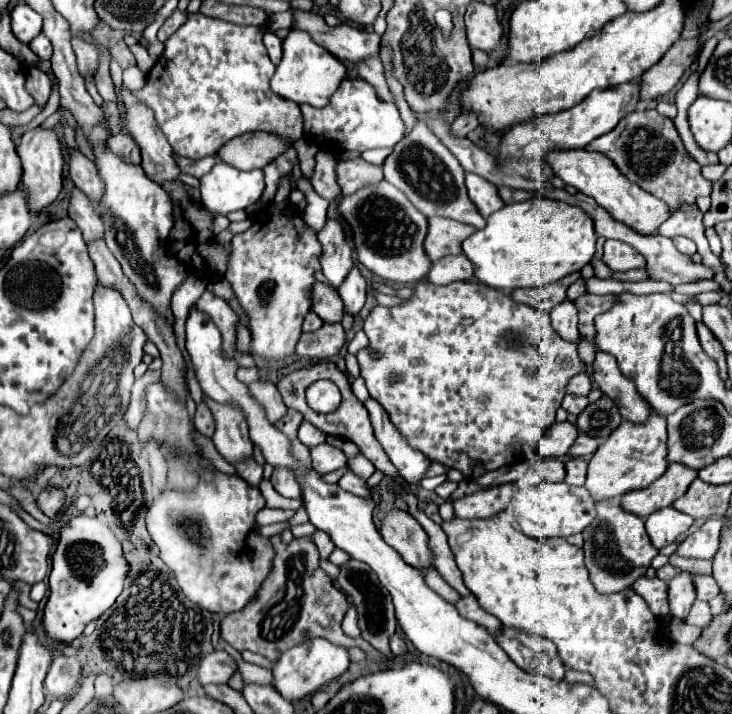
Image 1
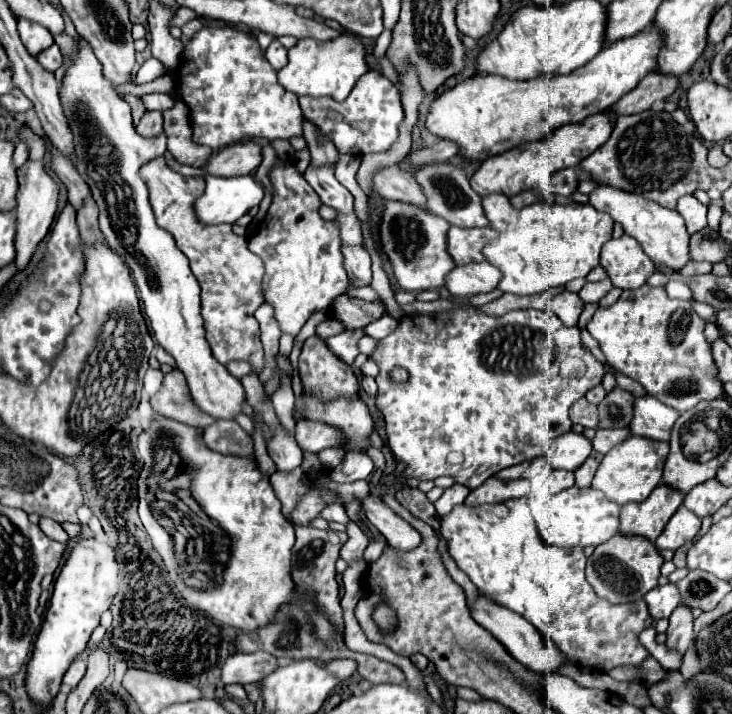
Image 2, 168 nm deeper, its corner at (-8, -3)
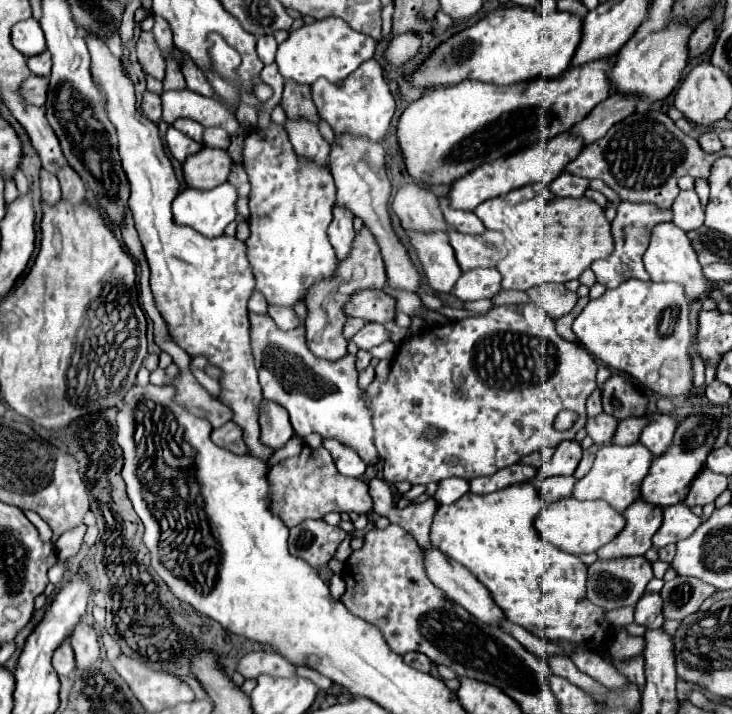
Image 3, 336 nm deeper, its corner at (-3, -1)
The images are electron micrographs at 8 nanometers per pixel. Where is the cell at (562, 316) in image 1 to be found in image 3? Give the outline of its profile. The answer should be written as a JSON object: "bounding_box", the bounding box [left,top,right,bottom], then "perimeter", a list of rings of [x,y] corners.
{"bounding_box":[527,284,577,320],"perimeter":[[[543,284],[531,288],[527,294],[533,304],[537,304],[555,320],[569,314],[577,304],[577,294],[567,290],[563,284]]]}

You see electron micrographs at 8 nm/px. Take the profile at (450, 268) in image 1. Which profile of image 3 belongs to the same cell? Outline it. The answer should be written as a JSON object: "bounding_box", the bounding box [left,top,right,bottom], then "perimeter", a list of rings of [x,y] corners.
{"bounding_box":[453,268,501,302],"perimeter":[[[473,268],[461,274],[453,286],[453,294],[467,302],[479,298],[491,298],[501,290],[501,274],[495,268]]]}

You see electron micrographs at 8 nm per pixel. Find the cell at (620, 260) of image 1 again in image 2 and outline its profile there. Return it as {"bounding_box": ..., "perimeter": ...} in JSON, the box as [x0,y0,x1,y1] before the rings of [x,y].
{"bounding_box":[600,234,656,290],"perimeter":[[[628,234],[612,238],[606,242],[606,246],[602,246],[600,266],[606,270],[612,286],[620,290],[644,286],[646,280],[656,272],[652,260]]]}

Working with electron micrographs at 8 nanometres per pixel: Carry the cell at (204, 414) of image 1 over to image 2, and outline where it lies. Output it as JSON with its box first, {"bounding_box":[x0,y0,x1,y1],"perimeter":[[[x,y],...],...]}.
{"bounding_box":[204,422,254,456],"perimeter":[[[214,422],[204,430],[204,442],[210,450],[234,456],[252,456],[254,444],[236,422]]]}

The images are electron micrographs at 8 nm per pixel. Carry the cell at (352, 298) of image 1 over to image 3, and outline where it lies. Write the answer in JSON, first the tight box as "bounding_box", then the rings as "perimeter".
{"bounding_box":[327,208,355,260],"perimeter":[[[337,208],[333,210],[333,222],[327,230],[331,246],[337,252],[339,260],[347,260],[351,250],[353,250],[353,242],[355,242],[355,230],[353,230],[353,214],[345,208]]]}

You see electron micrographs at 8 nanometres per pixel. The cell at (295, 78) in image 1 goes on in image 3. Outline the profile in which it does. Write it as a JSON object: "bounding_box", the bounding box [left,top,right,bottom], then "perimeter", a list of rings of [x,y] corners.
{"bounding_box":[277,18,375,84],"perimeter":[[[329,18],[313,24],[305,24],[299,30],[293,30],[289,38],[279,44],[277,50],[277,66],[285,80],[293,80],[297,84],[313,84],[319,78],[327,78],[333,84],[343,82],[351,72],[355,72],[365,60],[373,58],[375,40],[355,32],[345,20]]]}

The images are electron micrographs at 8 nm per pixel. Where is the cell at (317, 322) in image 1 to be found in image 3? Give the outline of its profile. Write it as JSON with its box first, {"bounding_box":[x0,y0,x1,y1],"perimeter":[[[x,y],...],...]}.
{"bounding_box":[343,318,367,340],"perimeter":[[[349,318],[347,322],[345,322],[345,326],[343,326],[343,336],[349,340],[359,328],[363,328],[367,324],[367,320],[357,320],[357,318]]]}

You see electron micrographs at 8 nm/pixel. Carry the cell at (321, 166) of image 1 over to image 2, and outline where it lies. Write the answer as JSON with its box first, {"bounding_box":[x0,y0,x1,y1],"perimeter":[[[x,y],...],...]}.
{"bounding_box":[304,120,338,166],"perimeter":[[[304,120],[304,140],[306,146],[310,150],[312,156],[312,164],[314,166],[326,166],[326,164],[334,164],[338,160],[338,150],[336,146],[330,142],[330,138],[326,138],[318,128],[314,128],[314,124],[310,124],[308,120]]]}

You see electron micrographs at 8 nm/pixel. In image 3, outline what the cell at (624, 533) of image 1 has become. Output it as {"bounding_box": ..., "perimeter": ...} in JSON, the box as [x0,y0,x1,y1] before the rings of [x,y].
{"bounding_box":[587,556,653,610],"perimeter":[[[645,556],[597,560],[587,568],[587,598],[605,610],[635,606],[637,600],[645,594],[645,586],[651,578],[653,578],[651,562]]]}

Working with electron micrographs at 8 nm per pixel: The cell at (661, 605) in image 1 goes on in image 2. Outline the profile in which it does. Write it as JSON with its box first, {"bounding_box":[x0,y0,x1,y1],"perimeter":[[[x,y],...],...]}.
{"bounding_box":[644,584,680,620],"perimeter":[[[666,584],[666,586],[656,586],[654,590],[650,590],[644,596],[644,600],[648,606],[648,614],[654,620],[660,620],[660,618],[670,618],[674,608],[680,604],[680,594],[674,584]]]}

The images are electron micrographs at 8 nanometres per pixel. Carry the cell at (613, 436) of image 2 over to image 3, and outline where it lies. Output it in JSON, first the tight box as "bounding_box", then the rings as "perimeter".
{"bounding_box":[611,418,645,444],"perimeter":[[[645,418],[621,420],[615,428],[611,444],[635,444],[639,440],[639,434],[641,434],[643,426],[645,426]]]}

